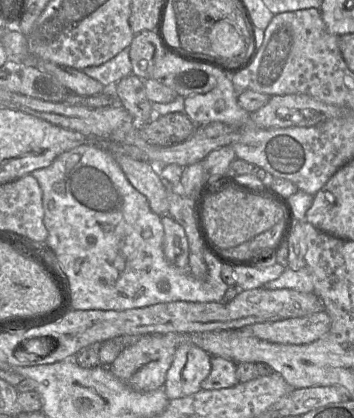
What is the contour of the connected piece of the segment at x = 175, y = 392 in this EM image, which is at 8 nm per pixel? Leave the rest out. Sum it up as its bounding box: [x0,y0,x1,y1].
[163,343,210,400]

